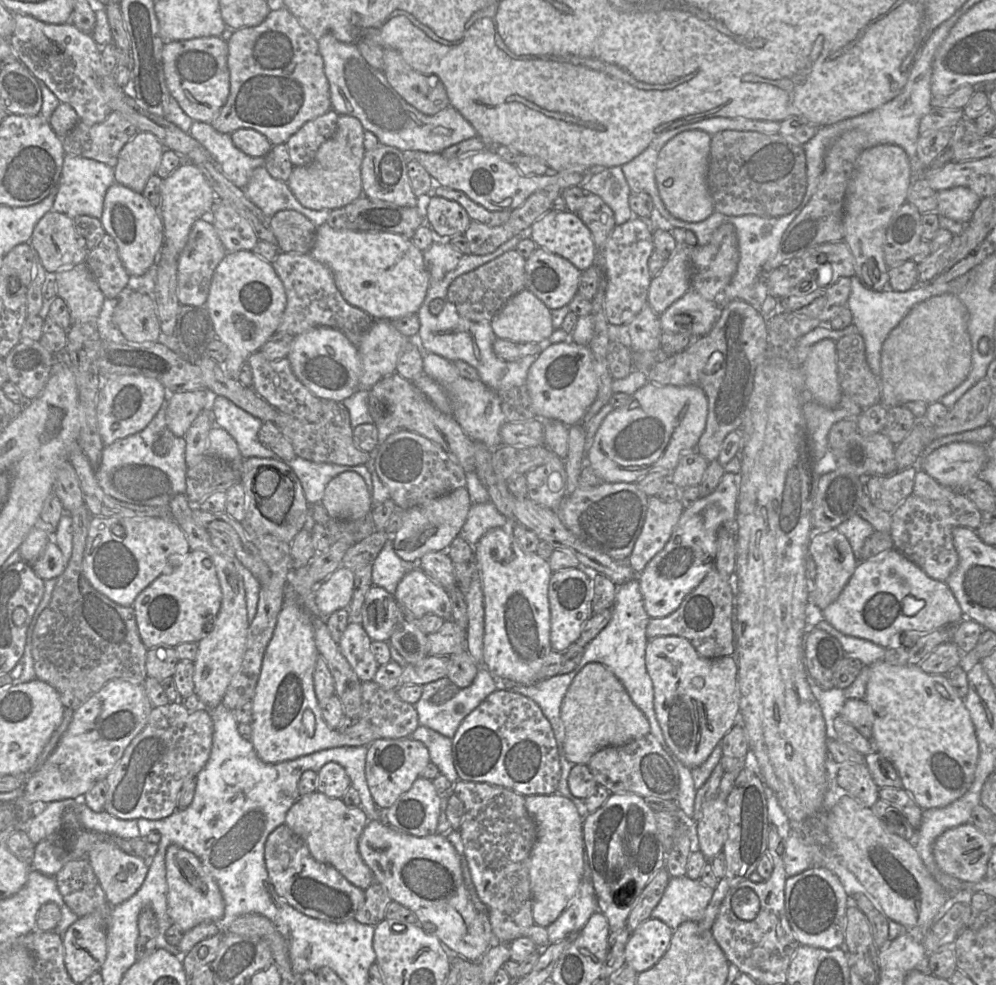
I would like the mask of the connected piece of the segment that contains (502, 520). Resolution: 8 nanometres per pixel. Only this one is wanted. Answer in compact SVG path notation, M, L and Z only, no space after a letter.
M492 502L472 504L458 536L475 546L489 530L508 527L507 519L499 513Z

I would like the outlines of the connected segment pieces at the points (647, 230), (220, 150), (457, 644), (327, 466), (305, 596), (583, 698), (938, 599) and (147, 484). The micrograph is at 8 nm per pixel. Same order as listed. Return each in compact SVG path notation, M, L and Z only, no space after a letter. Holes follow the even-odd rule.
M633 217L616 225L604 248L607 288L604 298L604 310L609 324L627 325L648 304L648 291L652 277L648 261L654 252L653 229L649 219Z
M194 121L188 133L212 156L221 172L239 188L244 188L254 171L264 166L264 157L249 156L232 142L231 135L216 131L210 123Z
M452 619L445 621L437 632L427 636L429 656L449 656L466 650L466 630Z
M297 456L286 463L299 478L305 497L310 505L321 503L329 482L346 471L356 472L361 475L372 495L372 478L366 465L343 466L332 463L316 463Z
M309 565L294 569L290 575L290 582L285 587L285 600L278 615L276 628L263 657L262 669L252 699L253 712L251 742L258 757L265 763L280 763L293 760L311 753L341 746L369 746L379 738L374 727L367 720L356 720L353 725L343 732L328 726L324 720L314 690L314 669L319 652L314 639L313 617L320 615L314 602L316 583L310 576ZM305 711L312 711L315 717L315 731L308 735L303 726L303 715Z
M597 662L585 665L572 680L562 701L561 719L565 728L565 755L574 765L587 765L591 757L602 748L623 746L650 734L650 724L644 713L633 703L618 678Z
M892 548L878 557L859 561L838 598L821 611L822 617L844 635L871 641L885 649L911 648L922 635L957 625L965 618L946 582L934 580L901 552Z
M165 399L159 411L156 413L153 419L150 421L150 423L142 431L129 435L125 438L118 439L114 443L107 445L103 448L101 463L100 463L99 468L95 471L95 476L100 487L103 489L103 491L107 495L111 496L112 498L116 500L119 500L121 502L126 502L128 504L135 504L135 505L142 505L142 506L168 506L174 496L178 494L186 493L186 472L187 472L187 466L185 463L186 440L184 437L175 436L167 427L167 423L166 423L167 406L168 406L168 401ZM162 441L165 441L171 444L171 449L169 450L169 453L164 457L158 456L153 451L153 446L157 442L162 442Z

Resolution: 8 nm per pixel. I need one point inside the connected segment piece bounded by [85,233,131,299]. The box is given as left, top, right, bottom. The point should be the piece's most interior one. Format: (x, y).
(104, 262)

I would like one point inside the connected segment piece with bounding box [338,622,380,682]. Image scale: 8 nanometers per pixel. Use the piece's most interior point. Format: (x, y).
(355, 644)

